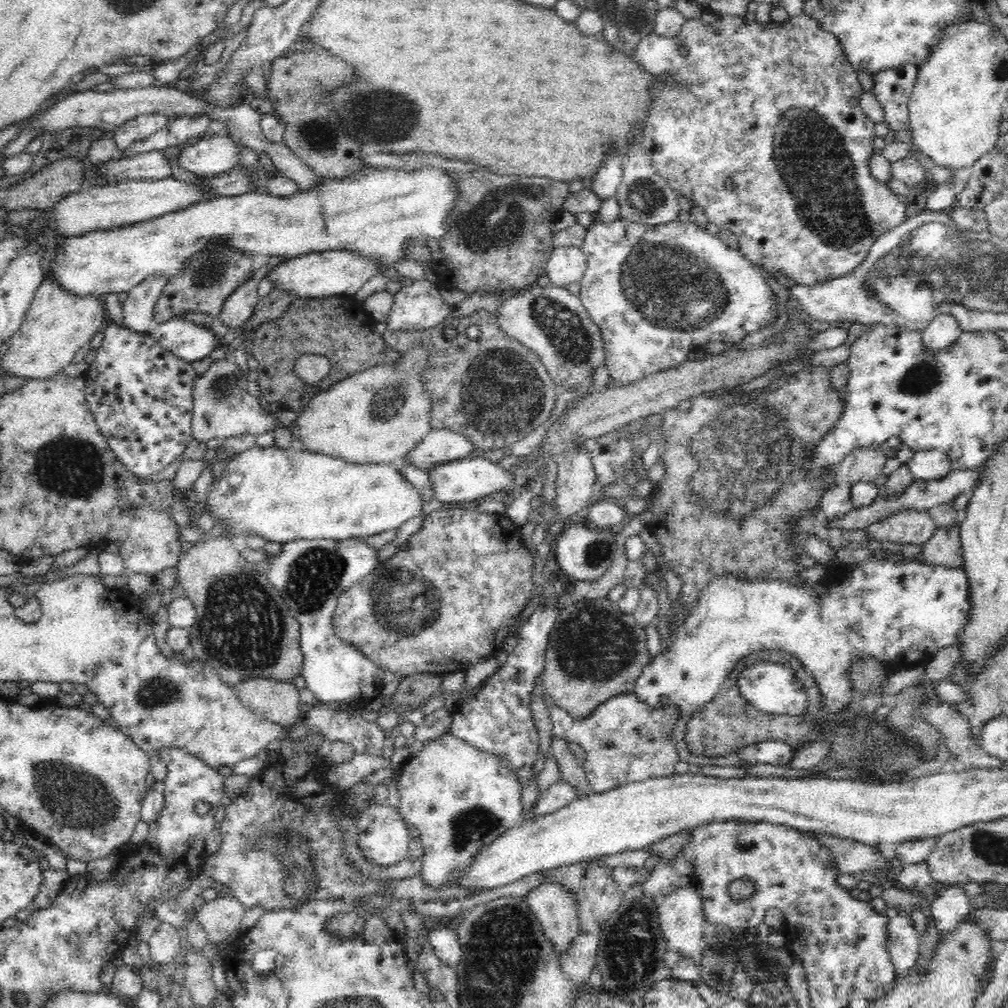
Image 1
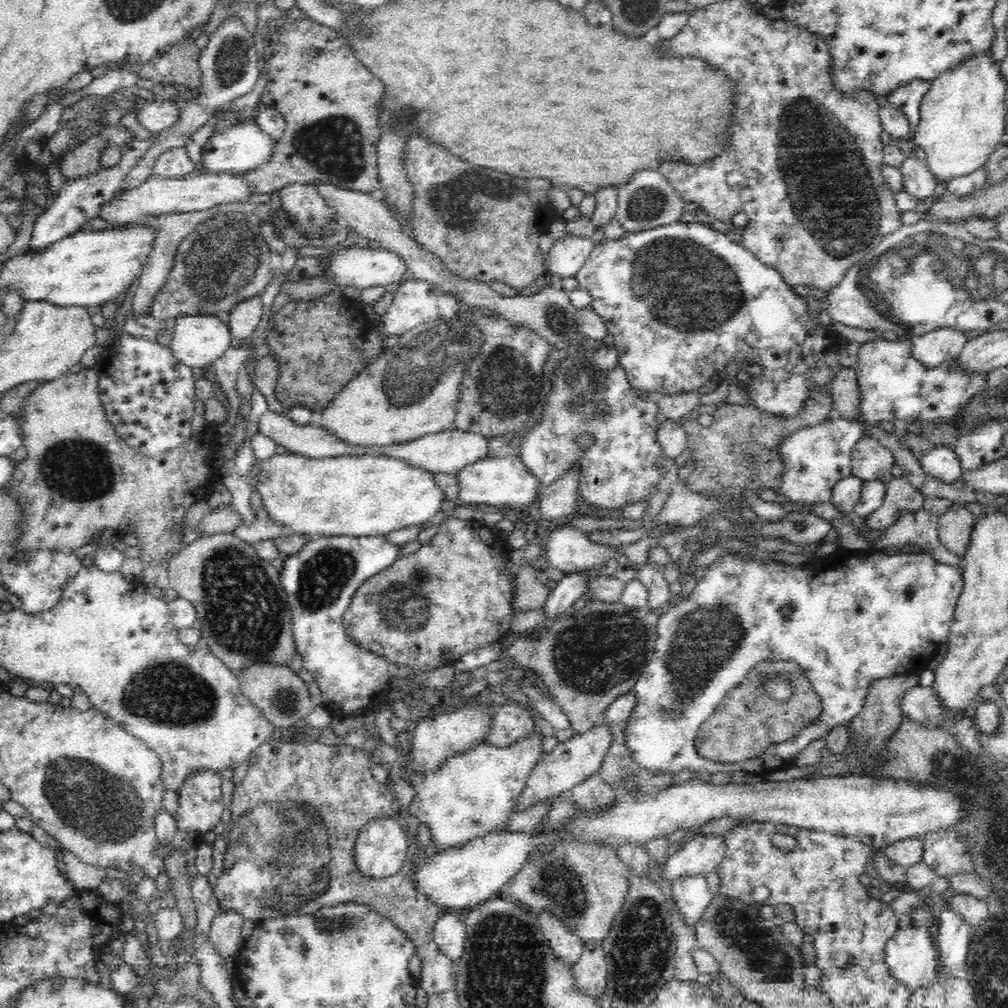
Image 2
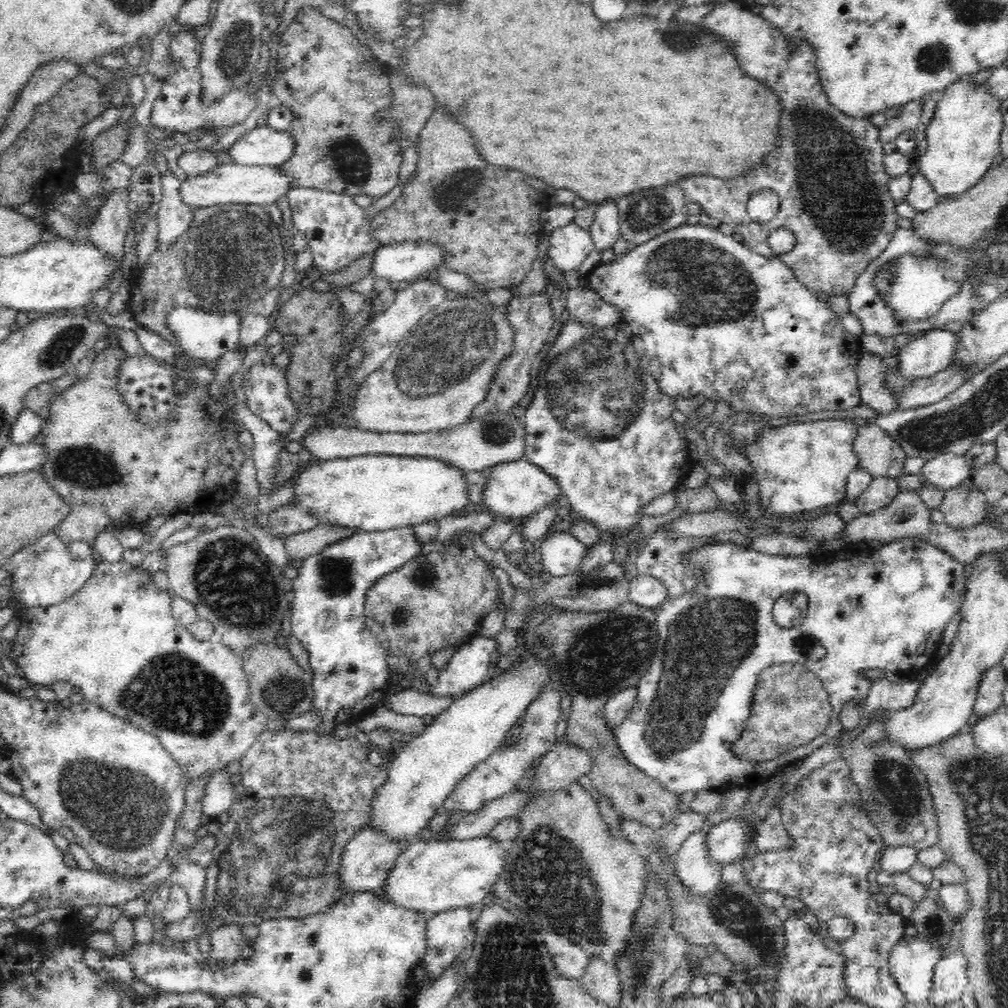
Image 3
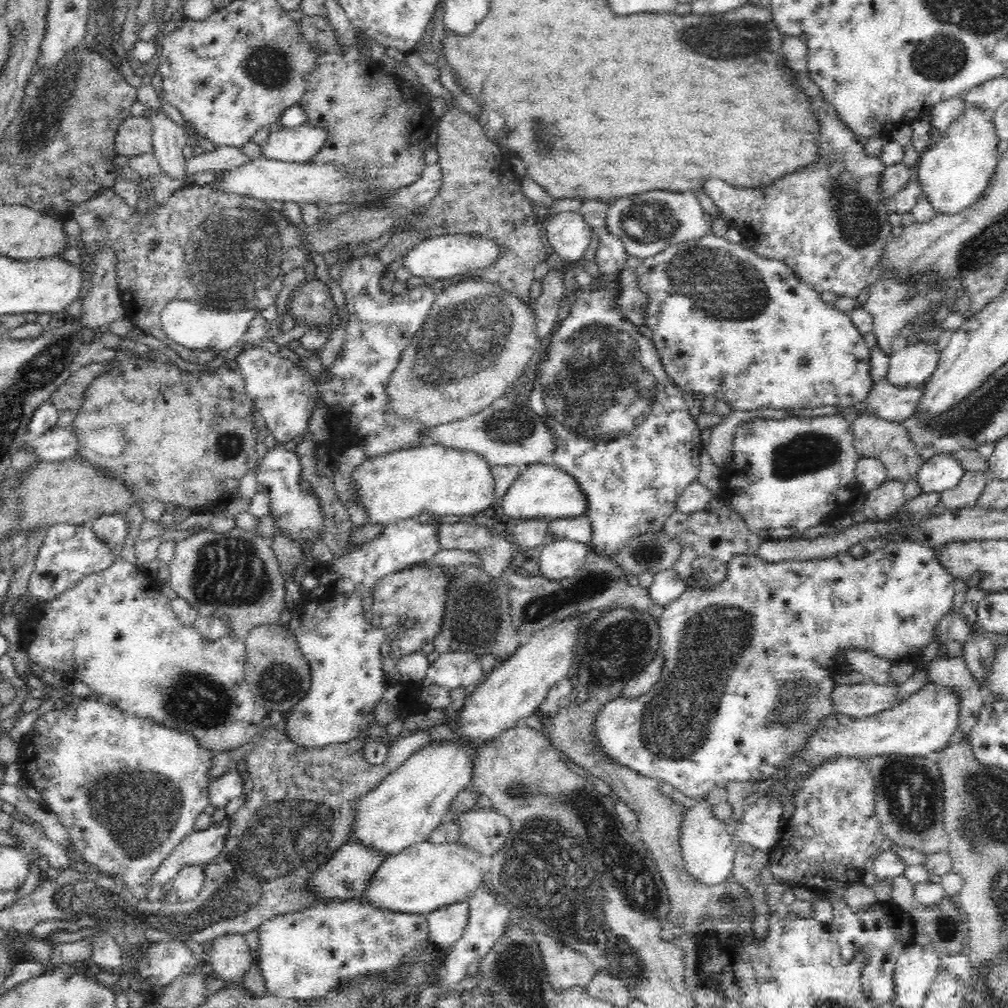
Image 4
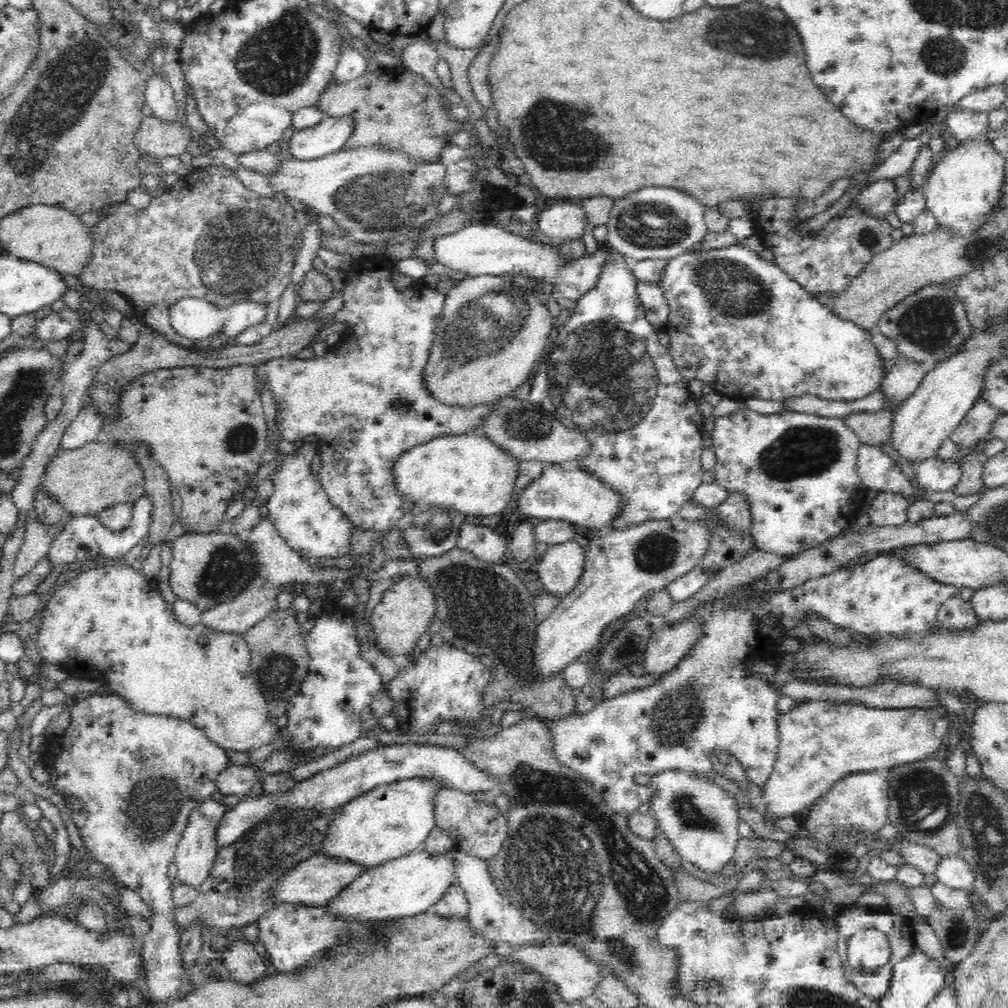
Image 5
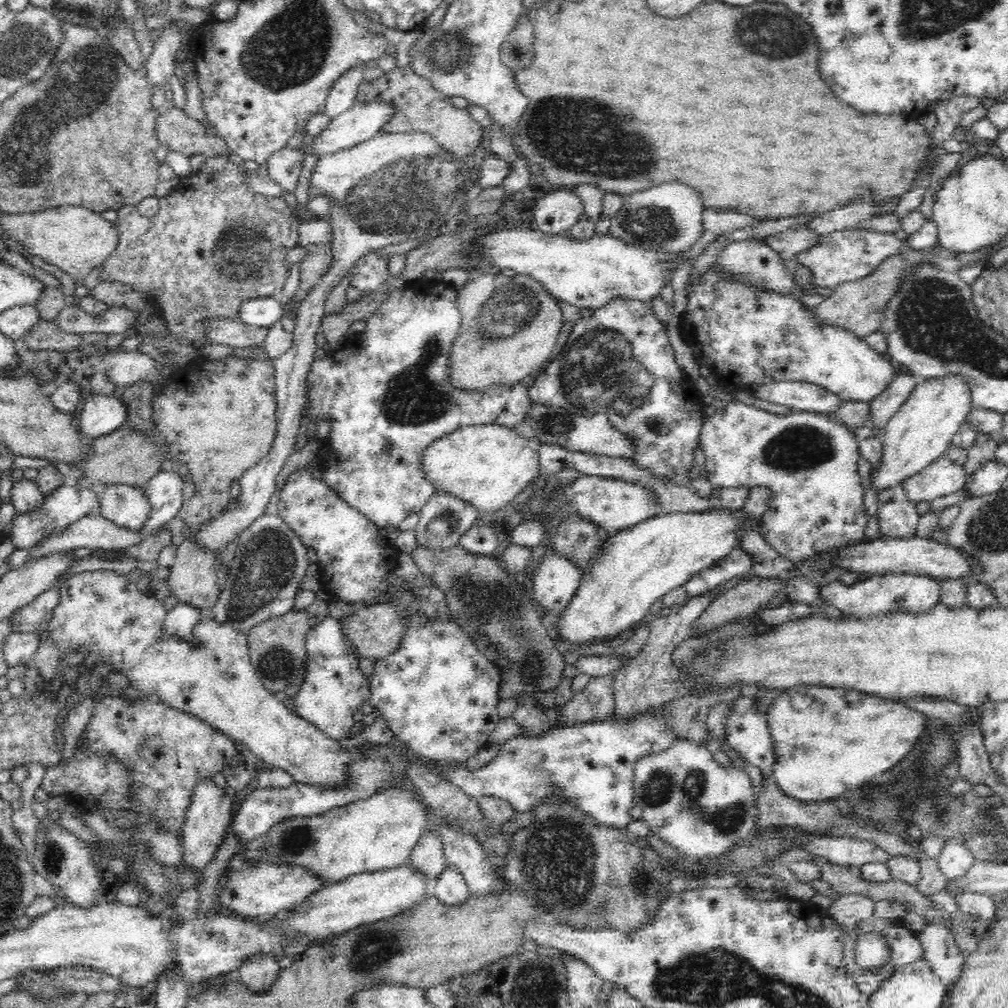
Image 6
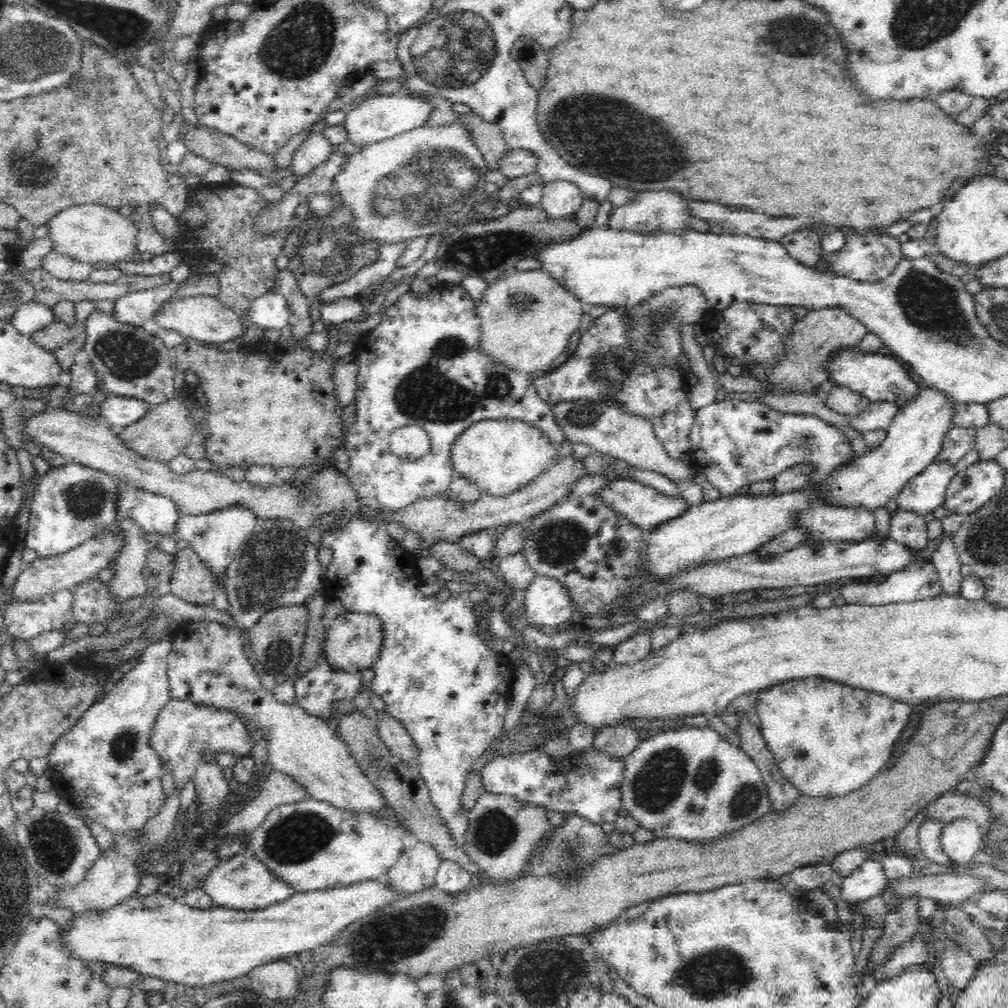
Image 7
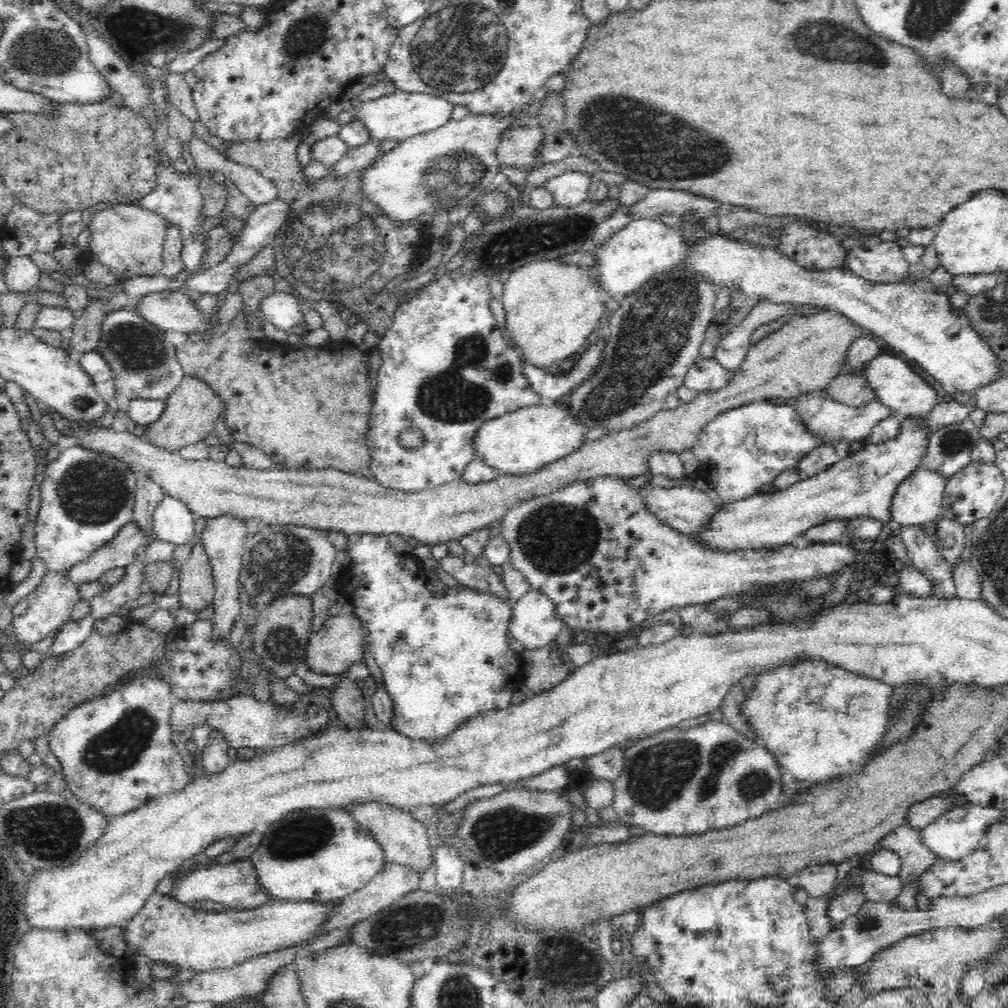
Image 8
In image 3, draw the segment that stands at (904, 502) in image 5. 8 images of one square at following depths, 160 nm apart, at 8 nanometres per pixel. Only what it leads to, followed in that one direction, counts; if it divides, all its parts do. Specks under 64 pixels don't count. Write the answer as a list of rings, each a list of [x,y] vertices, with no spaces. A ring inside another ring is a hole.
[[[875,477],[874,482],[854,500],[861,513],[870,514],[886,508],[899,494],[898,480],[890,477]]]

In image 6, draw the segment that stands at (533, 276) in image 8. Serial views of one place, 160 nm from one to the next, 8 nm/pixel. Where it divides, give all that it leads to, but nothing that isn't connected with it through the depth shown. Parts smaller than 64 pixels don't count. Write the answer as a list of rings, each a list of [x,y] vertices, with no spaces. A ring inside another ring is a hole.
[[[486,271],[475,276],[460,293],[458,309],[462,315],[462,335],[454,340],[452,352],[452,383],[456,387],[466,387],[481,391],[490,383],[506,381],[506,383],[527,382],[542,370],[542,364],[550,360],[558,334],[564,326],[564,312],[560,299],[546,289],[540,281],[530,275],[520,273],[497,273]]]

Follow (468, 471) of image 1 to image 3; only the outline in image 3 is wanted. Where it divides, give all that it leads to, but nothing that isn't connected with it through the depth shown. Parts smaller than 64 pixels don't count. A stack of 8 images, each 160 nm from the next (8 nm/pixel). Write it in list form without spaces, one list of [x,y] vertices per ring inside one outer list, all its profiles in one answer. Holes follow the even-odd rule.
[[[520,459],[508,464],[498,464],[488,468],[488,471],[490,480],[486,482],[488,488],[484,490],[484,503],[504,518],[528,518],[544,506],[553,506],[560,511],[569,512],[567,496],[562,491],[558,479],[538,465]]]

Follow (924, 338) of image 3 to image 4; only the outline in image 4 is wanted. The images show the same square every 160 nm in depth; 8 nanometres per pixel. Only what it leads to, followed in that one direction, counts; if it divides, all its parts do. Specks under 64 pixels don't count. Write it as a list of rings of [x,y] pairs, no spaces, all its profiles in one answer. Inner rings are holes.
[[[898,346],[889,355],[889,373],[887,379],[902,388],[921,388],[938,364],[942,346]]]

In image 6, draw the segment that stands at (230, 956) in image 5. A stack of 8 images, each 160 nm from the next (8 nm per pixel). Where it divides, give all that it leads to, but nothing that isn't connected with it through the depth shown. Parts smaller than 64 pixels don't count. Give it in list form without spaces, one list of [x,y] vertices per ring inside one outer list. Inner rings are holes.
[[[254,954],[238,968],[237,975],[238,980],[255,993],[262,993],[272,990],[282,970],[277,955]]]

